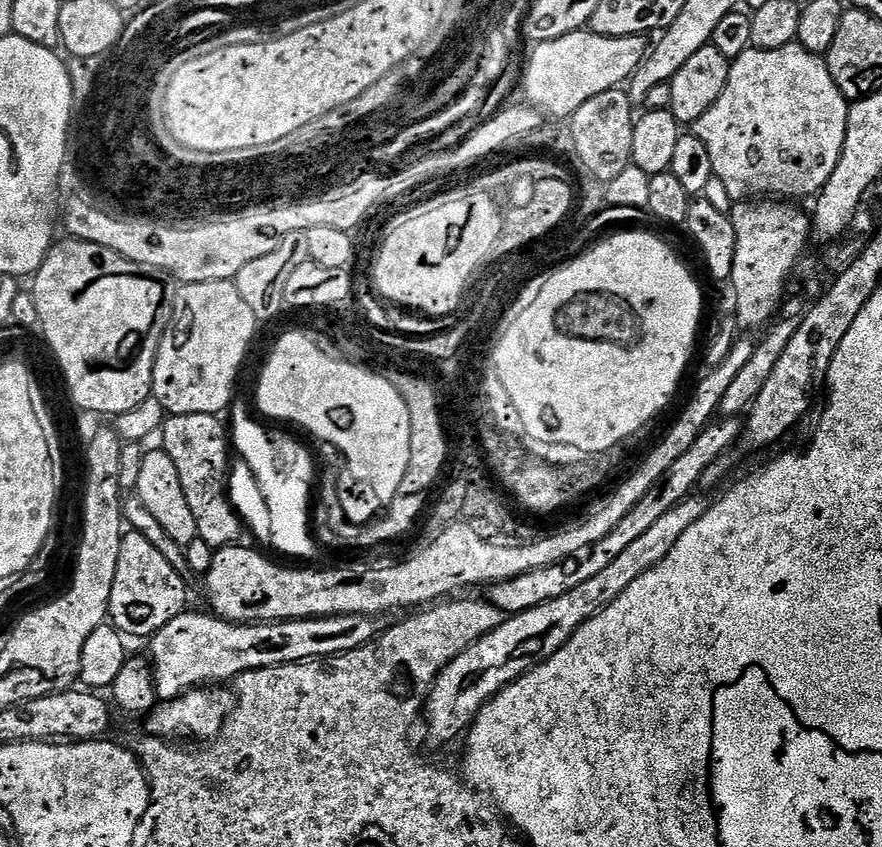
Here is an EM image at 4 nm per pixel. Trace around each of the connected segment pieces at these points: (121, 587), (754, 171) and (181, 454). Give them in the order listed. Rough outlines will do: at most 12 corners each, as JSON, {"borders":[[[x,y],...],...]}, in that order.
{"borders":[[[125,531],[108,615],[151,638],[189,607],[185,577]],[[795,42],[751,47],[696,120],[732,201],[812,198],[849,101]],[[219,415],[164,421],[162,450],[186,490],[197,537],[235,545],[230,432]]]}

